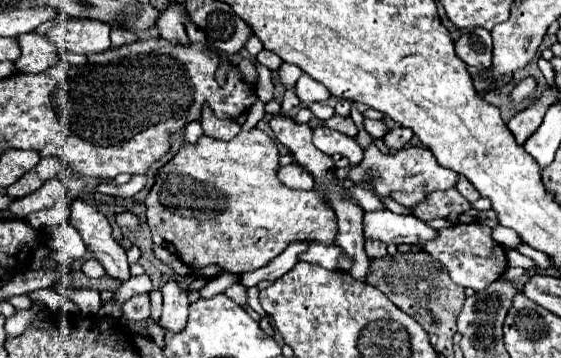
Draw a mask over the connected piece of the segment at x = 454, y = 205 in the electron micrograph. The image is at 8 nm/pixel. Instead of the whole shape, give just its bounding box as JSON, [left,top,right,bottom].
[413,189,471,221]

